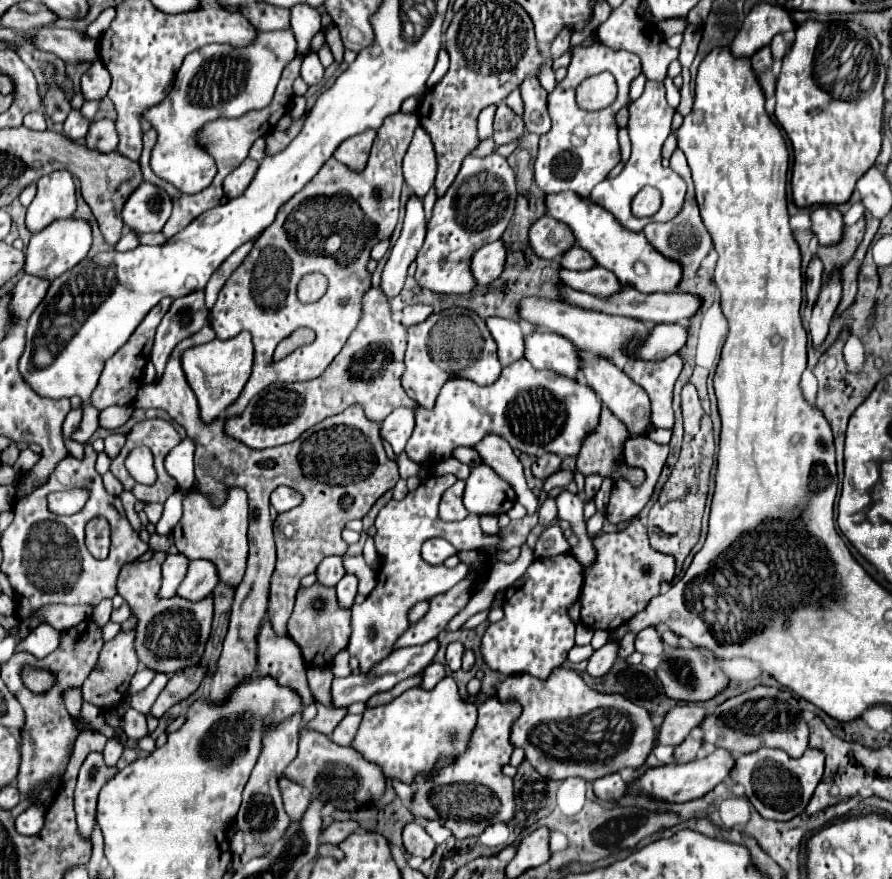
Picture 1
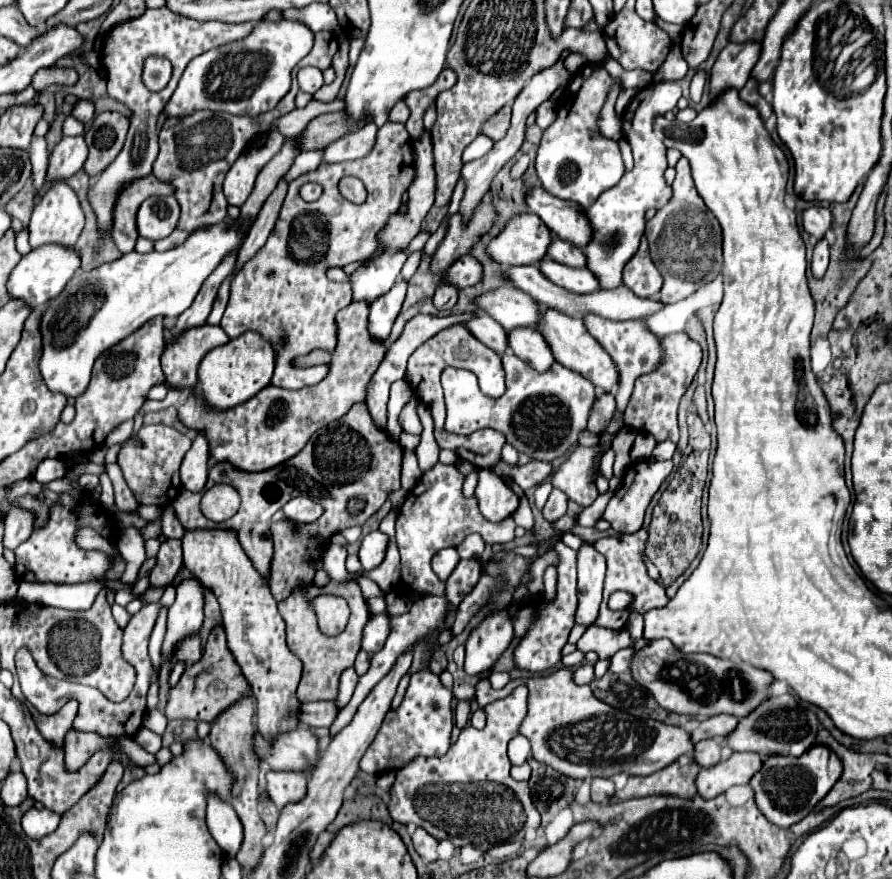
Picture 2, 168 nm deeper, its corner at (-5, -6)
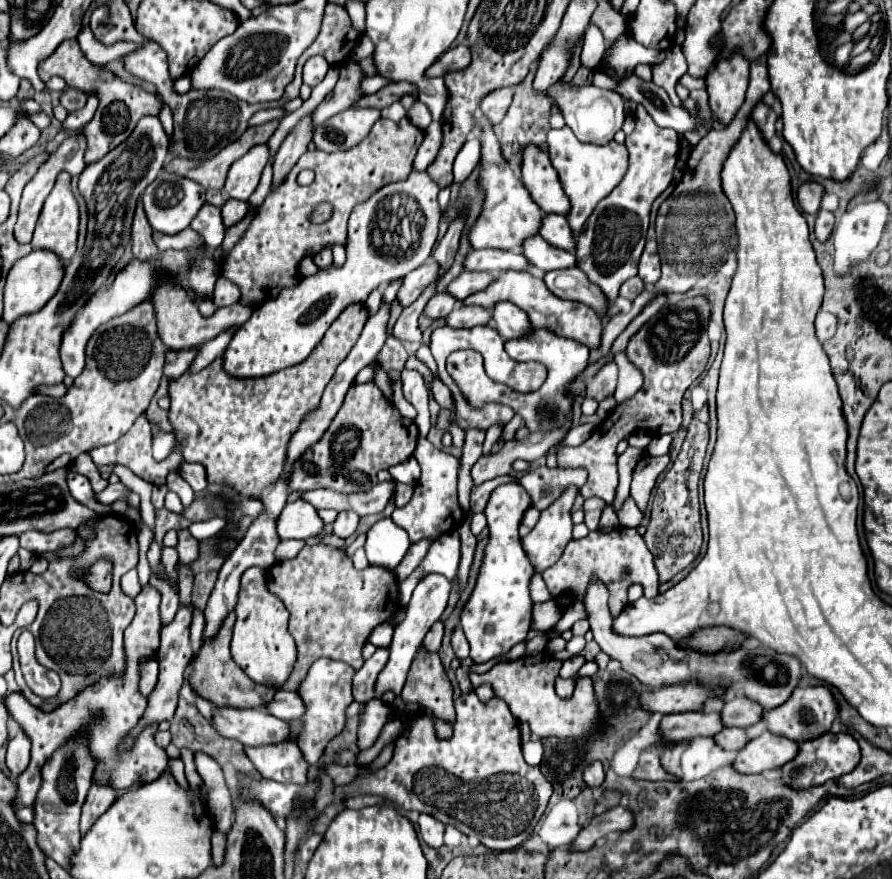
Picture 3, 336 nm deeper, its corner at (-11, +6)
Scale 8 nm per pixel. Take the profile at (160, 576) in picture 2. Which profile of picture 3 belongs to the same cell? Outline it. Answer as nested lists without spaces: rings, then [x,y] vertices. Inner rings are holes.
[[[180,530],[178,532],[178,546],[176,546],[178,554],[180,554],[180,562],[182,564],[192,564],[194,560],[198,560],[200,554],[200,544],[196,538],[192,538],[192,534],[188,534],[188,530]]]

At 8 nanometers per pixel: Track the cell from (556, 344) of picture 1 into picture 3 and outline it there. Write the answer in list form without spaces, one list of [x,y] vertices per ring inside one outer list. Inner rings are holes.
[[[496,302],[496,306],[492,308],[492,320],[500,336],[506,340],[526,336],[530,330],[528,316],[512,302]]]

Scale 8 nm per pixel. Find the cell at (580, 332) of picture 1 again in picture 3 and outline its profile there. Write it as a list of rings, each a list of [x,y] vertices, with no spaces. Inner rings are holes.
[[[462,272],[446,286],[446,294],[452,294],[458,302],[462,302],[466,296],[484,290],[484,286],[492,282],[492,278],[494,276],[488,272]]]

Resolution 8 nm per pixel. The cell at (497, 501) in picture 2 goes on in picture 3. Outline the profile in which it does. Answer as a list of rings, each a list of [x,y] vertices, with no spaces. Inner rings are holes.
[[[508,482],[508,484],[500,484],[492,492],[484,508],[490,540],[484,548],[484,560],[476,578],[476,586],[460,614],[460,624],[470,644],[470,658],[476,664],[488,662],[490,658],[498,654],[510,652],[512,646],[526,640],[526,634],[530,630],[532,598],[530,598],[528,586],[530,586],[534,568],[518,536],[518,528],[524,518],[524,512],[532,506],[530,502],[532,498],[528,498],[526,490],[520,484]]]

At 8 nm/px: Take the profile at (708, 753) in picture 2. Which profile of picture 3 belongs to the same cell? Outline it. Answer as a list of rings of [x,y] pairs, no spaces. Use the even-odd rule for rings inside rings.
[[[724,728],[714,736],[714,740],[724,750],[742,750],[750,738],[744,728]]]

